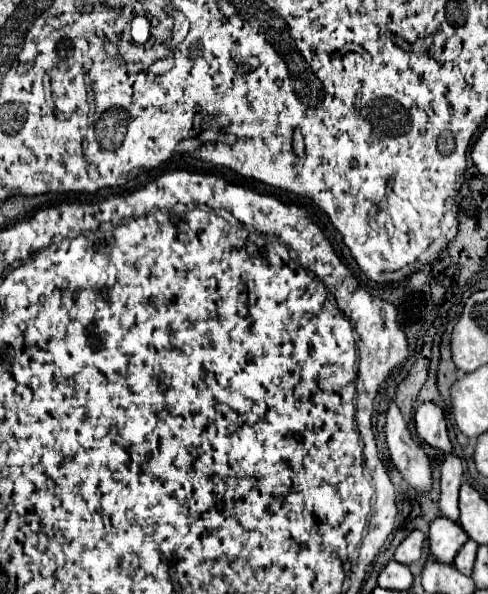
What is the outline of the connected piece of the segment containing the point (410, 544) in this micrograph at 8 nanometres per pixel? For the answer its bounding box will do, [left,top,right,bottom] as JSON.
[394,529,424,565]

